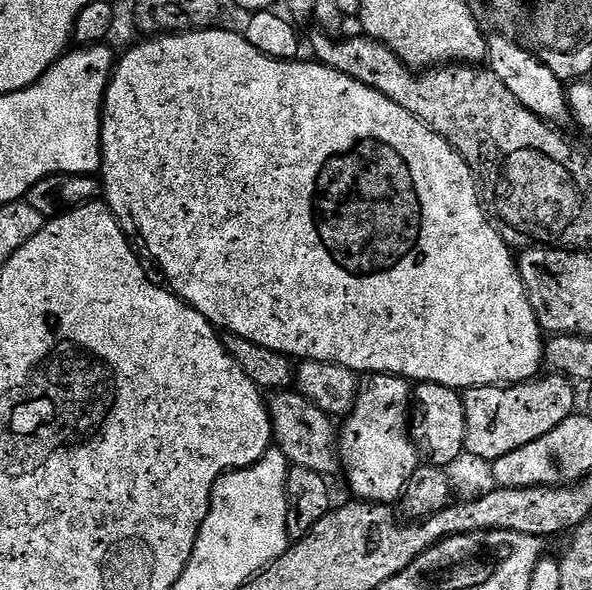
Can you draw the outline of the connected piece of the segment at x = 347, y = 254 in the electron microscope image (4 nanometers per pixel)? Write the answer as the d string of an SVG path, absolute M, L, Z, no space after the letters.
M215 27L192 30L189 33L151 36L142 42L144 42L143 45L138 45L135 49L128 50L123 57L121 54L117 58L114 76L111 77L106 88L106 98L102 104L100 185L104 190L105 204L109 205L114 218L127 234L134 235L134 232L138 232L142 236L147 251L154 256L155 263L162 268L162 273L166 276L165 284L177 297L182 298L200 315L209 319L211 325L227 334L235 333L260 347L280 351L285 357L291 359L327 361L333 365L353 369L358 375L392 373L396 377L405 377L411 383L431 381L459 391L479 389L481 385L518 385L521 381L533 381L535 377L539 376L541 369L538 368L543 368L544 365L544 330L539 327L536 315L532 311L532 303L526 294L526 284L522 282L522 277L518 274L518 262L515 254L513 252L510 254L505 239L497 233L499 230L496 228L495 222L490 220L480 196L478 182L475 181L474 172L470 170L466 160L445 139L436 135L436 131L428 128L425 121L413 117L411 113L404 111L404 107L398 106L380 91L328 67L325 63L319 63L313 59L307 59L307 61L302 61L303 59L292 61L272 59L268 55L256 51L256 47L252 47L252 43L248 43L248 39L241 32L233 33L230 29Z

